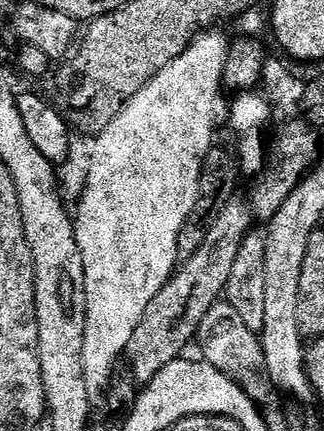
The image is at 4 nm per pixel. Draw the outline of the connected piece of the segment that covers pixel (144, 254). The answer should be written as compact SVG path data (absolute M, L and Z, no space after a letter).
M218 33L199 34L185 52L176 56L176 60L172 60L172 64L168 64L163 70L156 72L156 76L152 76L152 80L148 84L144 84L144 88L140 88L140 92L136 92L136 96L129 98L112 120L112 124L108 124L108 128L104 128L93 139L94 147L90 150L90 171L86 174L86 195L82 198L82 208L79 214L76 214L74 223L76 240L80 244L80 252L84 260L86 347L82 361L86 363L86 383L91 395L102 396L107 393L108 387L115 377L114 365L117 364L118 357L121 359L125 355L128 344L132 340L132 332L136 332L136 324L140 324L140 320L144 320L144 312L148 312L148 304L152 304L156 292L160 292L160 288L164 288L164 284L176 273L176 267L179 265L178 241L180 240L180 232L187 220L198 209L198 200L203 193L202 185L204 185L202 165L206 159L206 153L216 142L216 138L214 138L214 105L218 102L218 93L224 90L231 43L229 37L225 38L224 35Z

